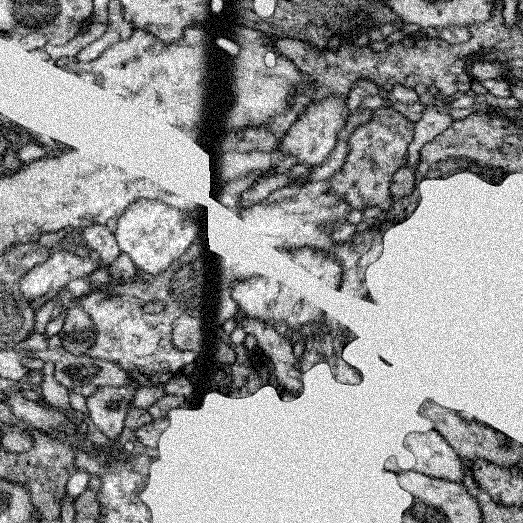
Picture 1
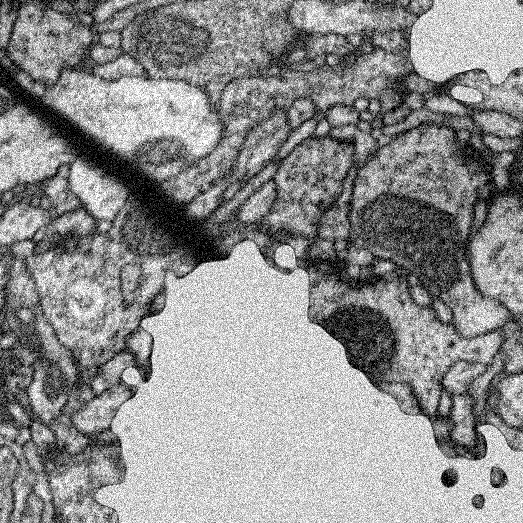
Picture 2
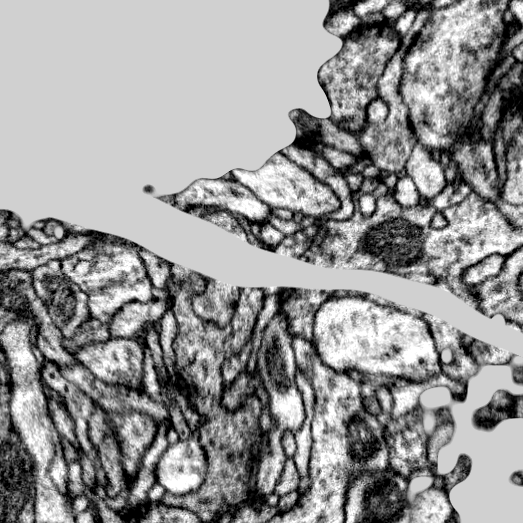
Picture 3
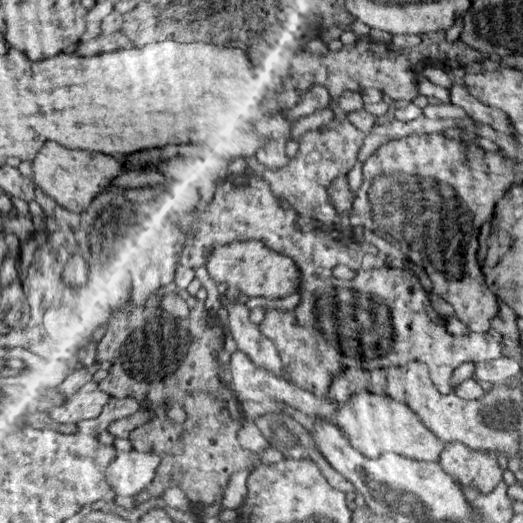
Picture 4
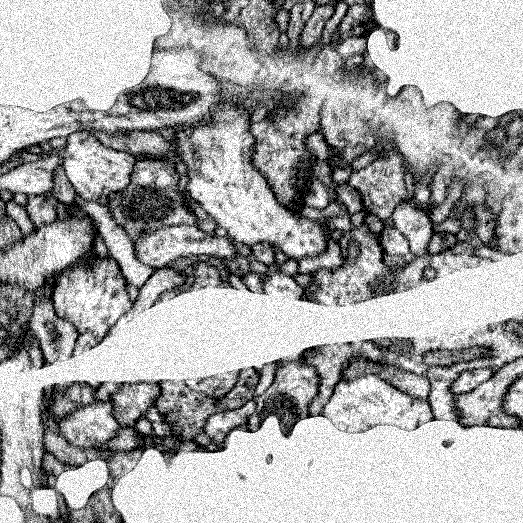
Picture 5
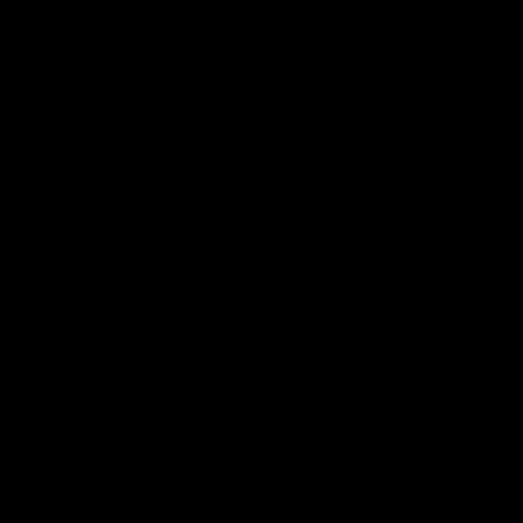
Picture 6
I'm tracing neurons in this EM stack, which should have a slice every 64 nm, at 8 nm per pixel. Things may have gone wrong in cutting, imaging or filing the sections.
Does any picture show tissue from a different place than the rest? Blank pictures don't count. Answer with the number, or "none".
none

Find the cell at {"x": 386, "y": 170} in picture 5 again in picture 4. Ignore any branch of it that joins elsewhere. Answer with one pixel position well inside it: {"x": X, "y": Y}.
{"x": 341, "y": 196}

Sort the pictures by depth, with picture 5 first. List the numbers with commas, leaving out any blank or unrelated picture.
5, 3, 2, 1, 4

